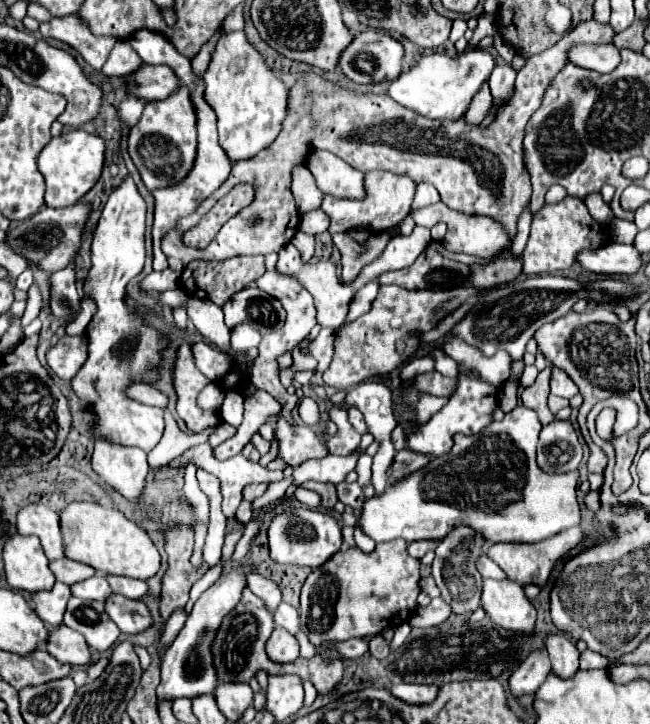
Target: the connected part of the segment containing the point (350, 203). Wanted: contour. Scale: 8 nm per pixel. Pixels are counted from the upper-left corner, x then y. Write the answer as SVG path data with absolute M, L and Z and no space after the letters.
M366 172L364 190L366 190L366 196L362 200L348 200L348 198L336 198L336 196L324 194L322 210L332 220L330 234L348 232L354 228L362 228L362 230L380 234L380 232L386 232L386 230L398 226L410 212L416 184L408 176L394 176L390 172Z

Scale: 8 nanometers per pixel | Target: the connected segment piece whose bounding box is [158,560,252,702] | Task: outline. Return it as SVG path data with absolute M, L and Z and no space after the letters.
M246 560L244 572L230 572L228 576L220 576L220 580L210 586L194 604L192 614L188 614L188 620L184 628L178 632L174 644L168 648L164 662L162 662L162 682L158 686L158 702L164 700L176 700L176 698L196 698L200 694L212 694L216 686L216 672L212 666L212 654L210 644L216 636L216 630L222 622L222 618L238 604L242 596L242 588L246 586L246 570L252 568L252 562Z

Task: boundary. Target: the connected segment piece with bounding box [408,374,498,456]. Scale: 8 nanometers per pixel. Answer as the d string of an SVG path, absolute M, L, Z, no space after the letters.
M458 374L456 380L456 390L450 396L448 404L436 412L430 418L430 424L422 428L422 432L414 432L410 436L410 450L416 454L426 454L426 456L442 456L452 448L452 436L454 434L478 434L482 428L486 428L492 422L492 412L498 406L498 388L490 388L490 384L482 384L482 380L474 380L468 376Z

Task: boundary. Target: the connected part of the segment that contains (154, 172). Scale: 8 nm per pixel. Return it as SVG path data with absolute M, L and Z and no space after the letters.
M186 86L178 88L178 92L174 92L174 96L166 100L150 102L128 138L130 158L140 170L140 176L150 192L180 184L194 166L196 146L196 108L190 100L190 90Z

